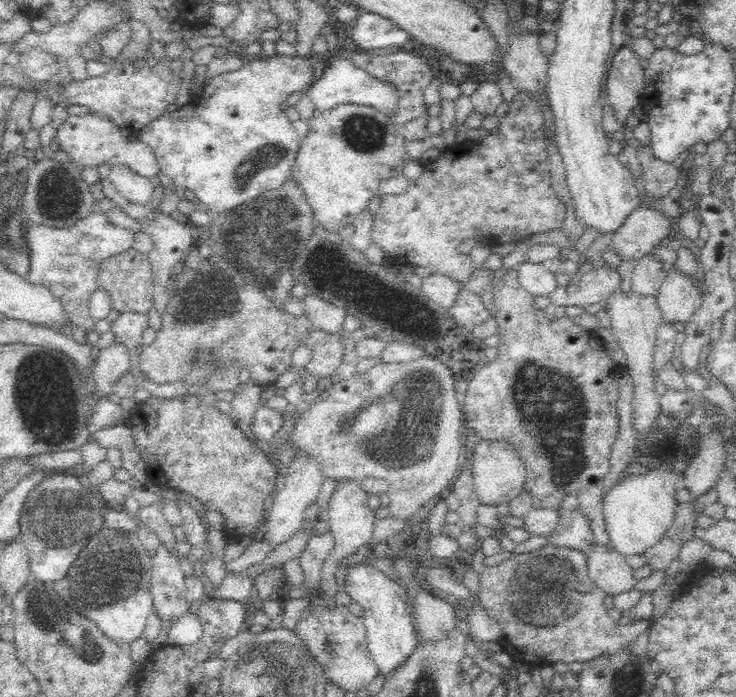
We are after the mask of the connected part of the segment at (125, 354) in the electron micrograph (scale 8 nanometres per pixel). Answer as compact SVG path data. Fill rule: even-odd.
M112 344L104 350L100 350L98 360L92 364L92 384L96 386L96 396L104 400L106 396L114 394L114 384L126 376L128 372L134 372L130 364L130 350L124 344Z

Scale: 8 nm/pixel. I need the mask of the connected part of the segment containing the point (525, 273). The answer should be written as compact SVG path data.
M522 264L520 270L520 286L528 292L528 298L548 298L556 288L556 274L546 270L542 264Z

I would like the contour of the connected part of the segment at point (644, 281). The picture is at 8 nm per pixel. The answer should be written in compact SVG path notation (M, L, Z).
M646 256L636 262L632 274L632 292L640 296L656 296L660 286L666 282L666 272L658 256Z

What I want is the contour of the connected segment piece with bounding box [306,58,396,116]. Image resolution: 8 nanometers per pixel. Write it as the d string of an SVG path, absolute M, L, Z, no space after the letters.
M334 58L330 62L330 66L326 68L326 72L322 74L322 78L314 80L312 86L306 90L306 94L310 96L316 112L330 112L332 108L336 108L340 104L368 104L388 116L388 112L392 112L396 106L396 94L390 86L374 80L360 66L356 66L354 62L350 62L346 58Z

